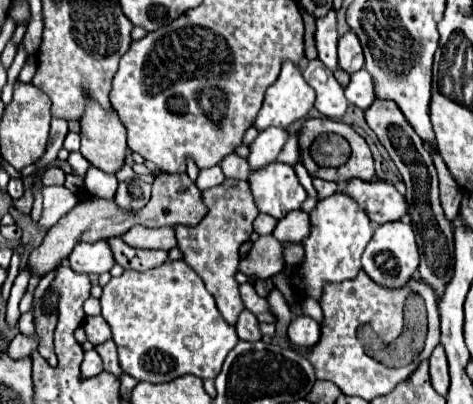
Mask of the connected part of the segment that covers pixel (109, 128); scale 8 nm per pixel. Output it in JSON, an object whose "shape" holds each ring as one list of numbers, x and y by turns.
{"shape":[[89,102,81,120,81,154,91,166,117,174,125,164,125,152,127,138,121,120,115,112,103,112,95,102]]}

